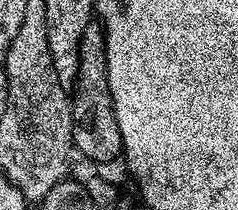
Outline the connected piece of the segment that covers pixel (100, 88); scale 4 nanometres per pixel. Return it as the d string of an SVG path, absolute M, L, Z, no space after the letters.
M91 24L84 28L84 36L78 49L78 80L86 95L75 97L72 113L75 120L74 141L77 149L83 150L94 162L110 162L122 154L120 128L116 124L114 105L110 100L110 89L106 83L106 44L101 25Z

